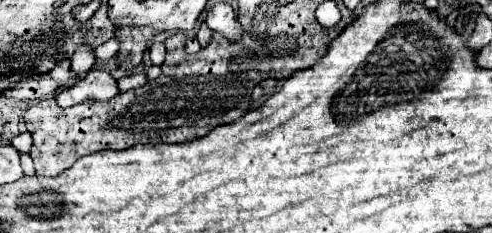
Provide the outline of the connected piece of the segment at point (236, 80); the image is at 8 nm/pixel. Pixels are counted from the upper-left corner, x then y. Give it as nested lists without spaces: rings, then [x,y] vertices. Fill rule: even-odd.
[[[182,33],[168,37],[164,45],[166,45],[166,61],[162,63],[160,77],[156,77],[154,81],[148,81],[140,89],[118,93],[110,101],[86,101],[70,109],[62,109],[54,97],[46,97],[34,103],[24,113],[26,127],[34,139],[30,157],[34,159],[34,167],[38,175],[56,177],[56,173],[62,173],[68,167],[72,167],[74,163],[72,139],[76,139],[78,133],[86,135],[90,131],[100,131],[100,129],[122,129],[130,135],[140,135],[142,143],[186,143],[186,141],[204,137],[214,127],[232,123],[240,119],[244,113],[248,113],[252,103],[252,89],[260,85],[264,79],[268,79],[268,69],[272,69],[272,57],[268,57],[268,51],[264,49],[262,43],[240,41],[240,45],[234,45],[234,43],[228,45],[224,39],[218,37],[218,33],[214,33],[212,43],[206,49],[200,49],[194,55],[186,55]]]

